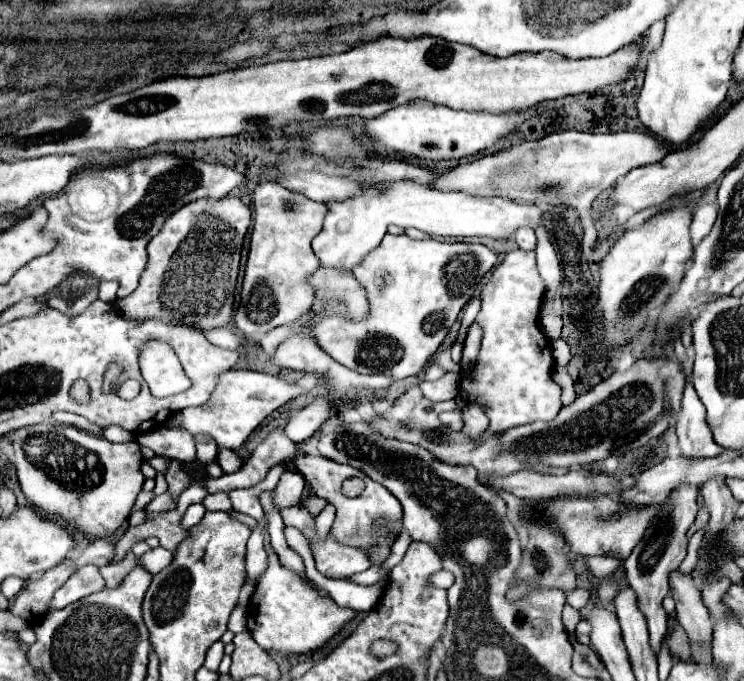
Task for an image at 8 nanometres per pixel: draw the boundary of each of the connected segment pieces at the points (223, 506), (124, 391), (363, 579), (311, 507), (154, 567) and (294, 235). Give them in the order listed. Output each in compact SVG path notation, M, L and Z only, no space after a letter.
M227 493L208 494L202 504L208 511L224 511L228 512L231 509L231 501Z
M128 379L127 382L121 384L121 388L117 390L117 394L123 396L123 400L131 400L131 398L135 398L135 396L139 394L139 390L141 390L139 382L137 382L137 380Z
M371 566L369 570L365 570L365 572L361 572L361 574L349 576L349 580L353 580L355 584L371 586L373 582L379 582L379 580L381 580L381 566Z
M307 496L305 500L303 500L303 506L307 508L307 512L315 518L315 516L319 516L321 514L321 510L327 506L329 502L325 500L325 498L319 498L319 496Z
M155 548L155 550L149 550L147 554L143 554L143 556L139 558L139 564L141 564L151 576L155 576L155 574L159 574L163 568L167 568L167 566L171 564L171 560L173 560L173 554L171 554L169 550L165 550L165 548Z
M261 182L253 194L255 226L251 234L251 250L241 290L241 302L235 310L235 324L245 338L259 336L259 328L277 328L277 322L293 322L311 310L315 290L309 286L311 274L319 268L319 260L311 250L311 240L323 230L327 206L299 192L291 192L281 184Z

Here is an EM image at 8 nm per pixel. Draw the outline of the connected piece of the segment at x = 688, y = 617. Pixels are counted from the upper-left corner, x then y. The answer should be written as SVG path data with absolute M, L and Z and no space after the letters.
M671 574L671 596L677 600L677 622L685 628L689 640L697 646L711 646L713 622L691 576Z

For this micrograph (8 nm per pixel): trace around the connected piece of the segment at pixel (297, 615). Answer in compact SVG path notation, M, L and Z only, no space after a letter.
M265 534L267 550L267 570L259 578L257 590L247 604L247 630L265 650L275 650L281 656L301 656L323 648L335 634L339 634L359 612L351 608L341 608L329 596L321 596L313 586L305 582L299 572L283 568L279 556L269 544L269 534Z

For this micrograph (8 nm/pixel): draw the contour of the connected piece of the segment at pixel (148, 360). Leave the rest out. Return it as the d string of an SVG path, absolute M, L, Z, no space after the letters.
M149 342L141 348L139 366L153 394L177 394L189 388L187 374L179 366L179 358L169 344Z

